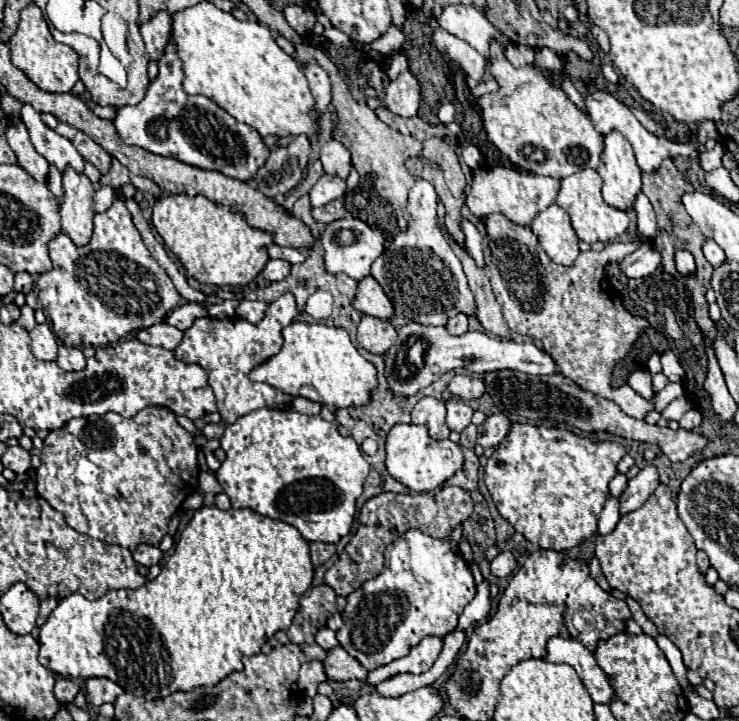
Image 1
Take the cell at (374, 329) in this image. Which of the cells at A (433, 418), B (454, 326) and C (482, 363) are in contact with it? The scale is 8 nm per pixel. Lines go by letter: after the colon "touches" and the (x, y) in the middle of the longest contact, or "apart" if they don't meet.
A: apart
B: apart
C: touches (392, 344)

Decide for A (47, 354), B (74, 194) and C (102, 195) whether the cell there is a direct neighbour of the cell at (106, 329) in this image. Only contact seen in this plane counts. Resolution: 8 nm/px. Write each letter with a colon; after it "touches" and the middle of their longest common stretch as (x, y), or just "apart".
A: touches (53, 332)
B: touches (89, 240)
C: touches (107, 208)

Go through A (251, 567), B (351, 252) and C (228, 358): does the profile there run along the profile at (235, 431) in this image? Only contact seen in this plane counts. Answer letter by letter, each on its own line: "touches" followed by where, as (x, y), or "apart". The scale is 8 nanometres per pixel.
A: touches (273, 518)
B: apart
C: touches (254, 410)

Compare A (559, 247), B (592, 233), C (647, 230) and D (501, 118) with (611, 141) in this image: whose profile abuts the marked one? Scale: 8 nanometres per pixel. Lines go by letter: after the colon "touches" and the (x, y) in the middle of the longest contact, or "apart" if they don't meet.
A: apart
B: touches (602, 197)
C: touches (636, 199)
D: touches (602, 152)

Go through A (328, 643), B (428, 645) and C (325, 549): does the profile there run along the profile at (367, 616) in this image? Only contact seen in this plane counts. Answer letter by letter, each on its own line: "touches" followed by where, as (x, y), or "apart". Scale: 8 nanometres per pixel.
A: touches (337, 638)
B: touches (408, 651)
C: apart

